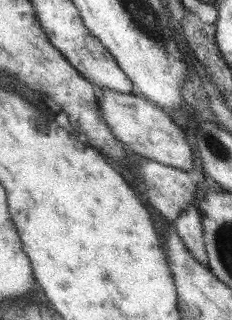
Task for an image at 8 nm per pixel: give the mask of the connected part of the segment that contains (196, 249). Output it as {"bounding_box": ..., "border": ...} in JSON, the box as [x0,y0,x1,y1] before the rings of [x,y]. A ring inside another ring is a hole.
{"bounding_box":[172,204,209,264],"border":[[[189,204],[189,207],[180,212],[178,218],[172,223],[175,225],[178,236],[186,245],[187,251],[198,262],[208,264],[209,258],[205,249],[202,217],[196,205]]]}

